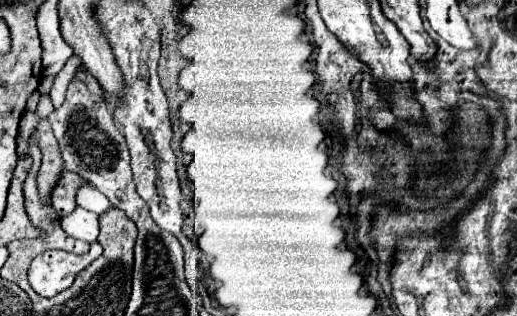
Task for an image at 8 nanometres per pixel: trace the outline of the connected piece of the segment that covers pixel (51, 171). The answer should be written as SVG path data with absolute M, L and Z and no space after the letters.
M41 119L37 125L37 141L43 153L43 163L37 173L37 187L39 187L39 197L43 203L51 203L51 191L57 185L57 181L63 175L65 161L59 151L59 143L49 127L47 119Z

